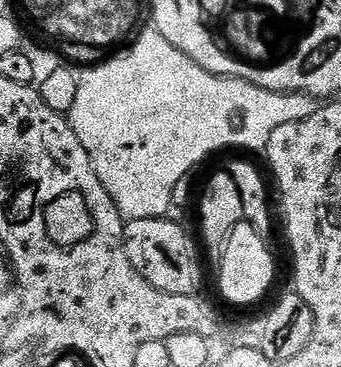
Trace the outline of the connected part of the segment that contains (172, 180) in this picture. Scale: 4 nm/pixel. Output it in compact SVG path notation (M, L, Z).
M155 30L148 31L132 41L130 52L122 51L80 73L74 108L67 115L79 142L83 142L83 148L91 158L99 182L107 194L111 194L126 221L164 217L173 204L177 183L212 152L221 152L224 148L264 149L279 126L307 118L315 107L311 96L272 92L245 80L211 74L175 50L167 38Z

